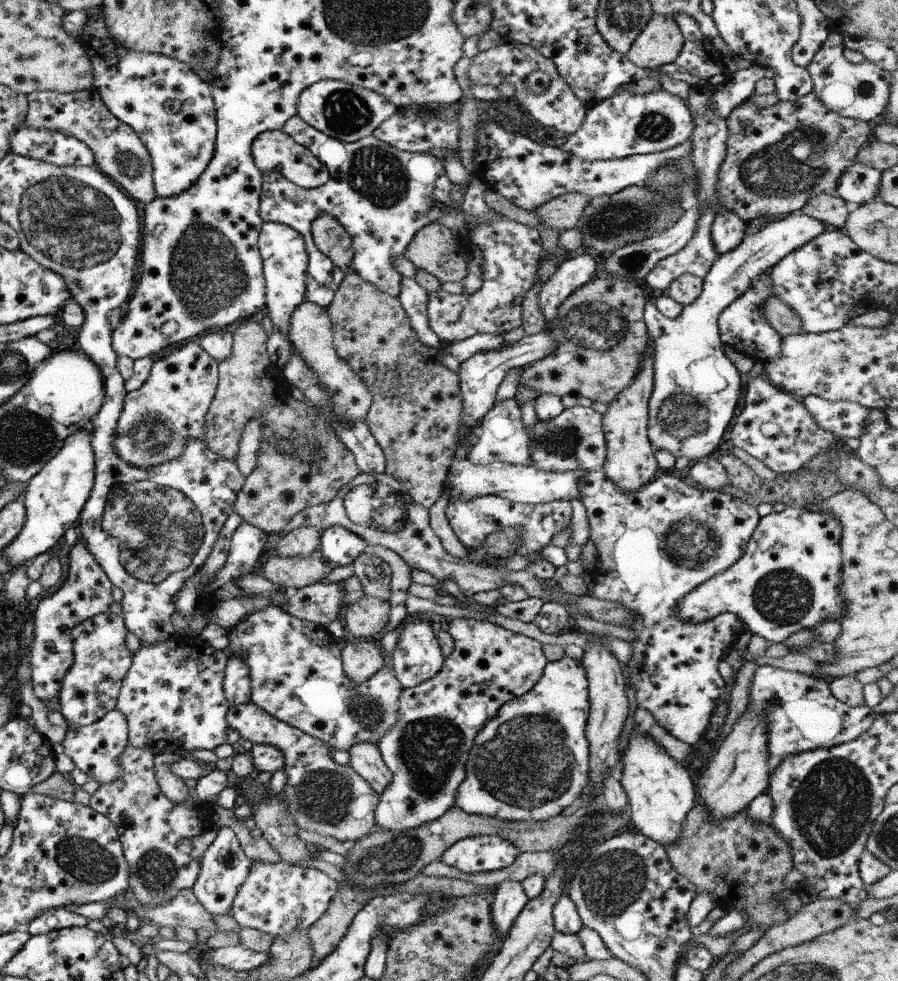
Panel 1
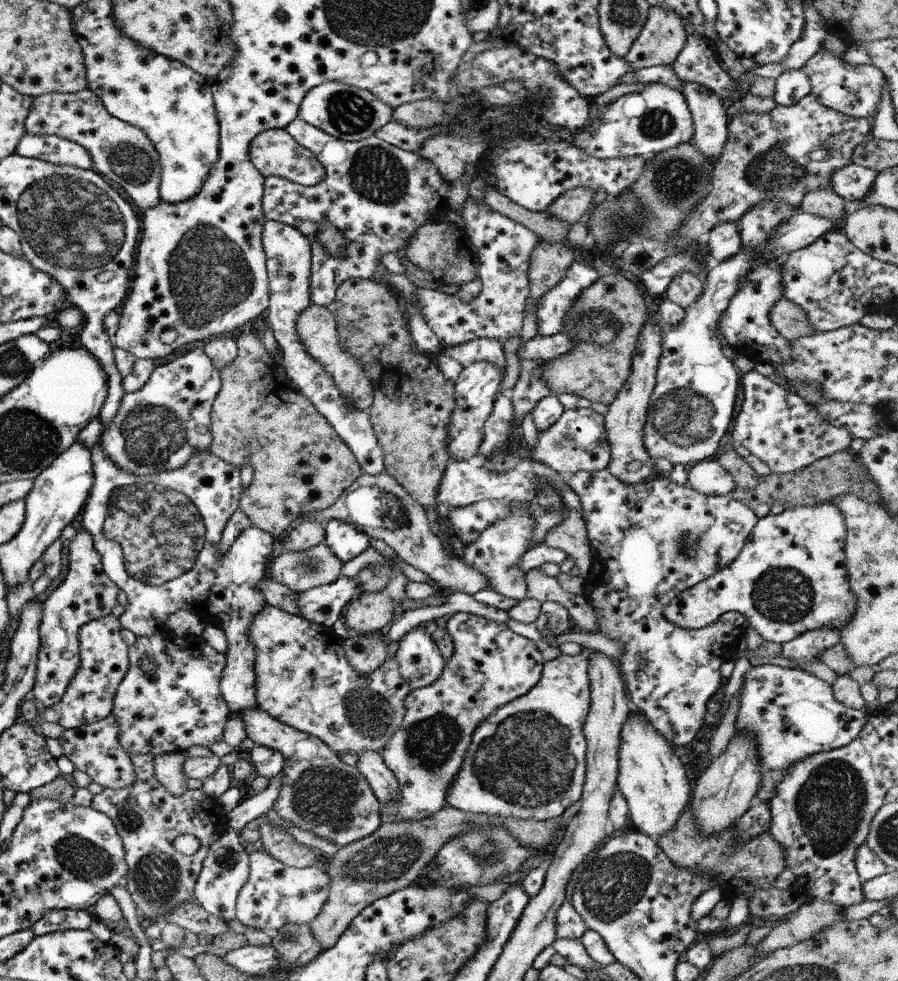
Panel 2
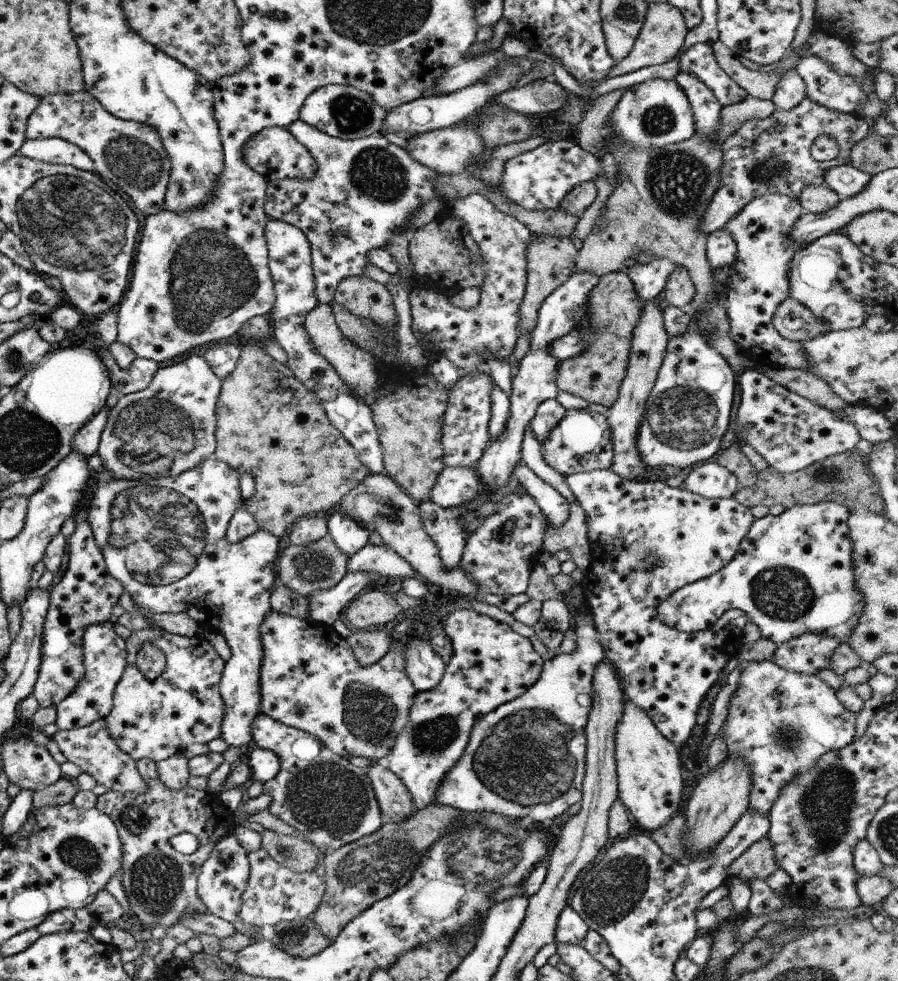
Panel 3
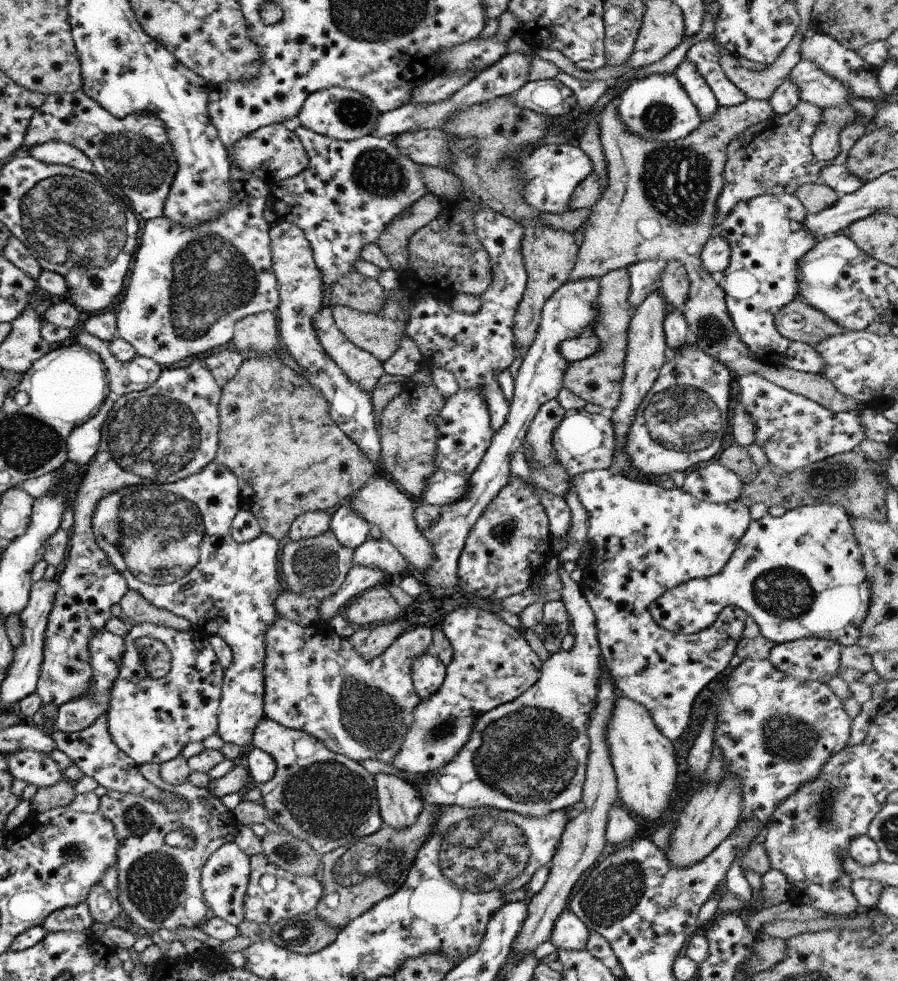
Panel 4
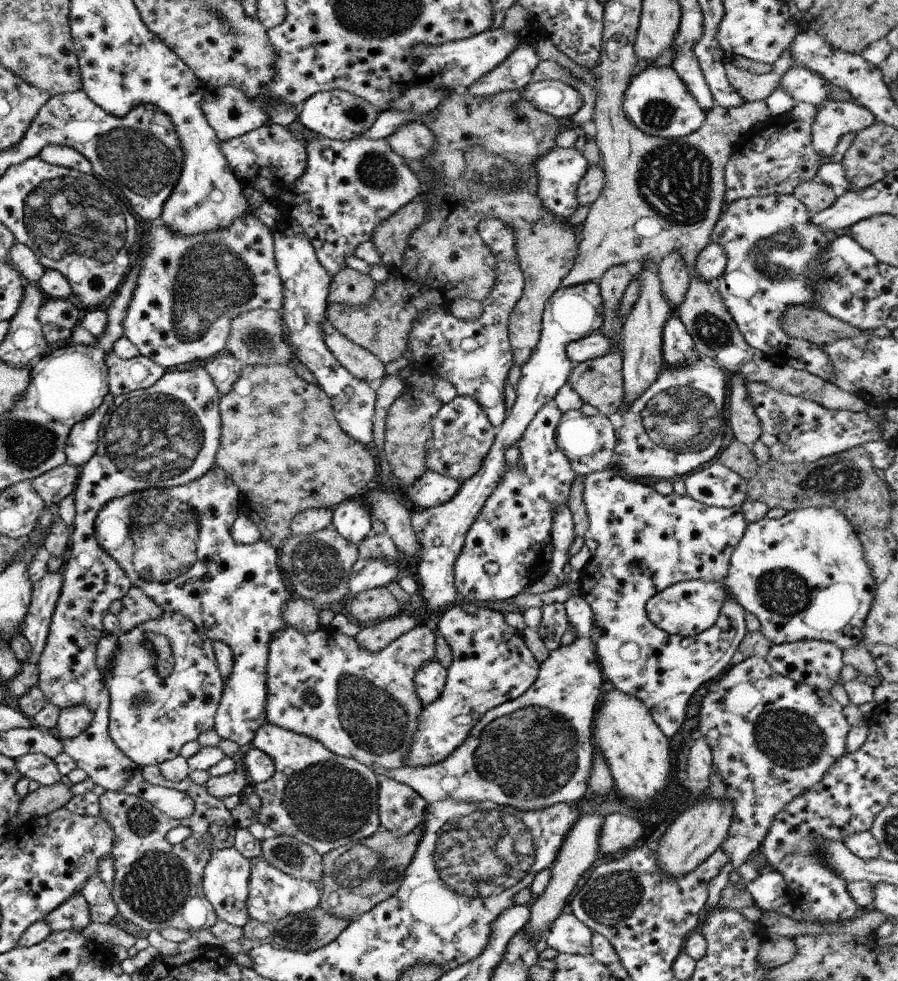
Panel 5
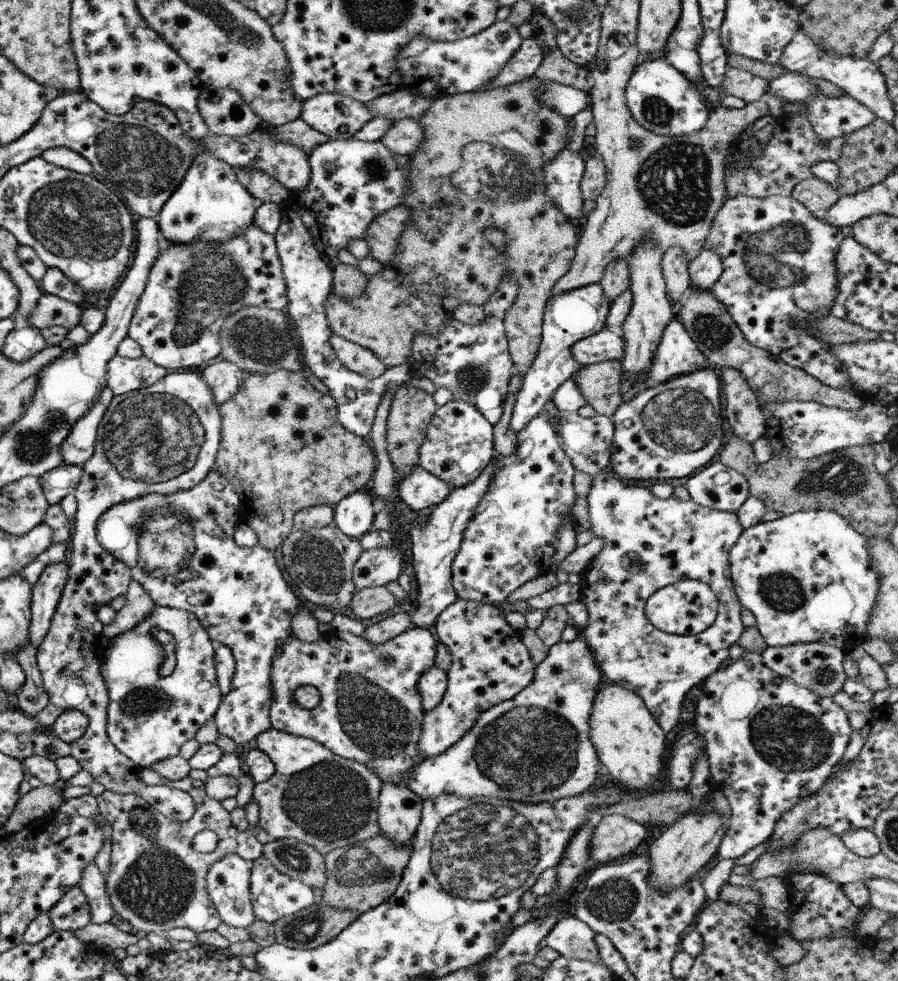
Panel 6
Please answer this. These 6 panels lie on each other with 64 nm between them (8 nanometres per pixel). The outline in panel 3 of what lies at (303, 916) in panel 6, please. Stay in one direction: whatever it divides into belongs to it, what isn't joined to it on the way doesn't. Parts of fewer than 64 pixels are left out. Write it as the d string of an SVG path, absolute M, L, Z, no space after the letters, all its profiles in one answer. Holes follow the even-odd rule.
M312 917L299 922L278 923L272 942L295 957L308 958L322 952L331 943L313 921Z

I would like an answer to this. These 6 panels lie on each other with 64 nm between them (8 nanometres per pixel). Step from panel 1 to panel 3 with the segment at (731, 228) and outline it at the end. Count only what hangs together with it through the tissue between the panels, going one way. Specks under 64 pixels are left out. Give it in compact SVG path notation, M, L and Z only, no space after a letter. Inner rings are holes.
M725 228L712 231L707 236L706 258L713 271L730 267L736 260L736 243Z

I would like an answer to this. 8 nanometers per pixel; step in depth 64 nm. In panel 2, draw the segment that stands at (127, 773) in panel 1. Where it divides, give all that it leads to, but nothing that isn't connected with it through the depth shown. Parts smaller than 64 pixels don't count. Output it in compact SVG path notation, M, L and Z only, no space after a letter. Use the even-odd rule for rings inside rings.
M130 755L130 758L135 768L137 781L131 787L125 789L104 789L100 794L93 796L91 807L103 812L112 819L118 834L123 840L125 863L127 864L127 876L124 886L130 892L132 900L136 903L137 908L140 908L140 912L144 914L145 918L152 923L161 921L164 924L162 919L169 915L170 911L179 904L195 900L195 884L209 848L230 826L228 825L226 812L223 812L222 808L218 809L220 810L218 815L210 814L210 802L212 802L212 810L214 810L216 803L219 801L212 800L212 797L209 797L202 789L187 788L183 795L173 795L168 792L156 778L153 765L155 757L153 755ZM187 834L196 836L201 842L196 854L190 856L178 852L172 844L177 836Z

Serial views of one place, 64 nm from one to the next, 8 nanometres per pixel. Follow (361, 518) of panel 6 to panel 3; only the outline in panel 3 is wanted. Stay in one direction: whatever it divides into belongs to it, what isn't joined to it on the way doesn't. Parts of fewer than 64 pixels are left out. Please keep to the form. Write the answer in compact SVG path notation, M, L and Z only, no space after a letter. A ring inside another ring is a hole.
M338 509L329 513L326 519L328 535L349 558L358 549L368 544L370 530L361 525L356 519L350 518Z

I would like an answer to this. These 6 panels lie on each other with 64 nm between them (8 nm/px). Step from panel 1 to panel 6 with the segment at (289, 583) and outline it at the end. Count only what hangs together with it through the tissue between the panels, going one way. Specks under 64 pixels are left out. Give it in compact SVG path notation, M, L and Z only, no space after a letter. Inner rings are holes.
M332 522L322 528L311 528L307 531L293 530L282 543L280 550L282 550L285 572L288 572L290 582L298 590L300 598L328 610L350 604L356 591L353 568L364 551L358 539L344 534Z

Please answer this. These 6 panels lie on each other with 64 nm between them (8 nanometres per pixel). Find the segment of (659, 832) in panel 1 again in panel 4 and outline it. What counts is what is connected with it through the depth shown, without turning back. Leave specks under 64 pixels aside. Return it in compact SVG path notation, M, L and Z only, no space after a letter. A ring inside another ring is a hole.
M622 694L615 698L605 740L617 778L618 802L647 821L660 818L676 790L678 772L672 741L660 732L643 704Z

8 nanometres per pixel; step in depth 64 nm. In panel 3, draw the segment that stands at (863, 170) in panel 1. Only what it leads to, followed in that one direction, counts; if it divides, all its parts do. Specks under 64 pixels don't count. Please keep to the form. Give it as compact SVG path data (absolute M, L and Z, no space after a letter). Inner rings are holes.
M845 164L829 168L824 173L824 184L838 194L839 200L844 200L860 192L867 186L871 178L869 174L862 172L860 169Z

